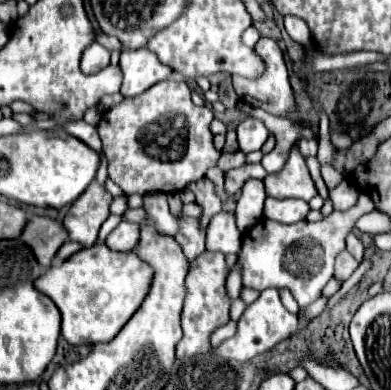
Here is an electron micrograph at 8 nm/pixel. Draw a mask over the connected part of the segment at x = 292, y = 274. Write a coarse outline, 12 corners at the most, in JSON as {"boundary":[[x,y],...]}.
{"boundary":[[262,218],[242,242],[246,288],[288,288],[300,308],[320,298],[356,220]]}

